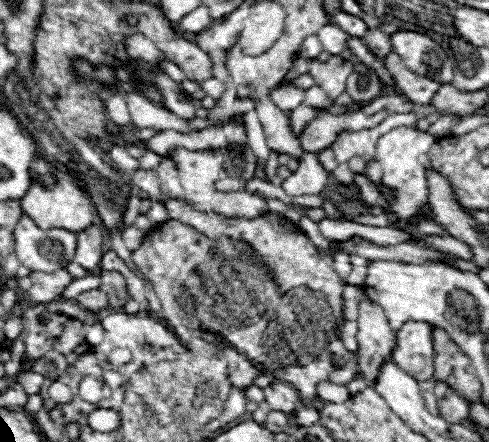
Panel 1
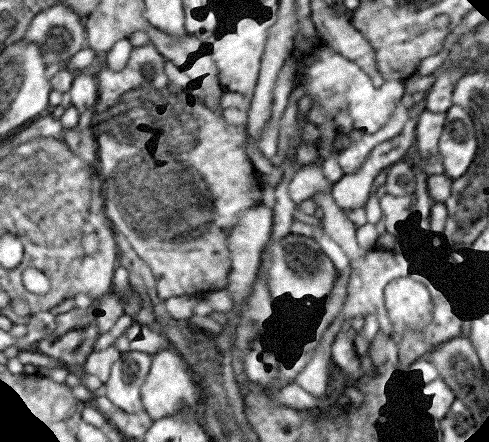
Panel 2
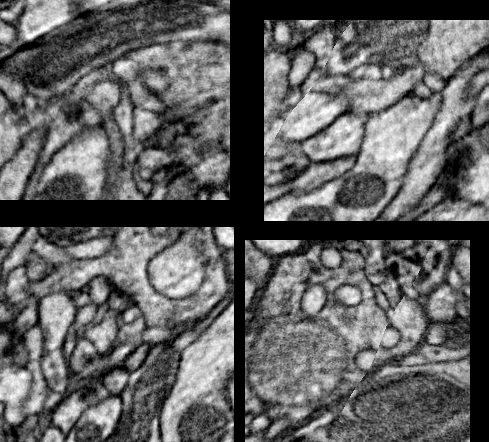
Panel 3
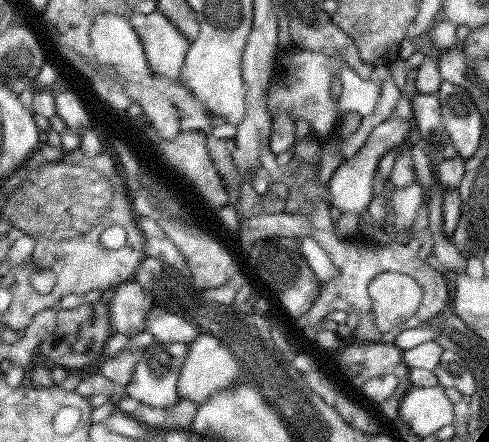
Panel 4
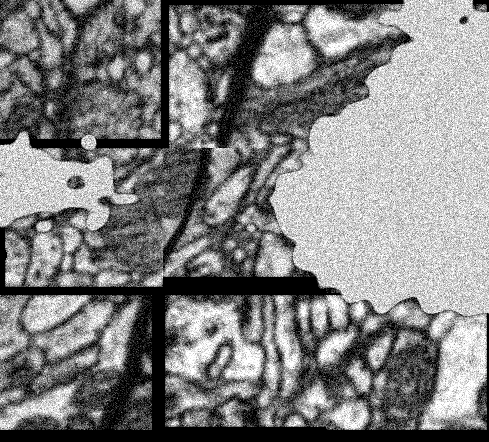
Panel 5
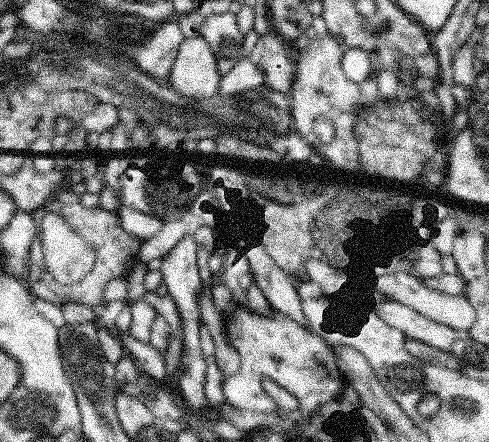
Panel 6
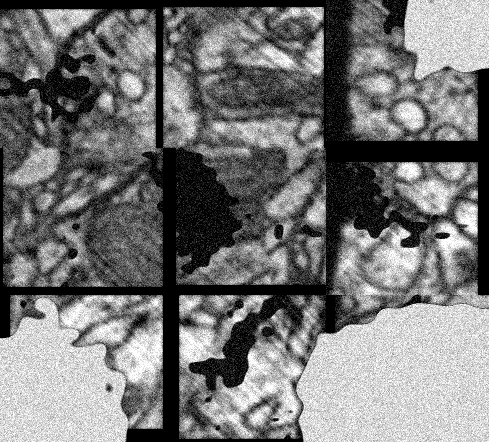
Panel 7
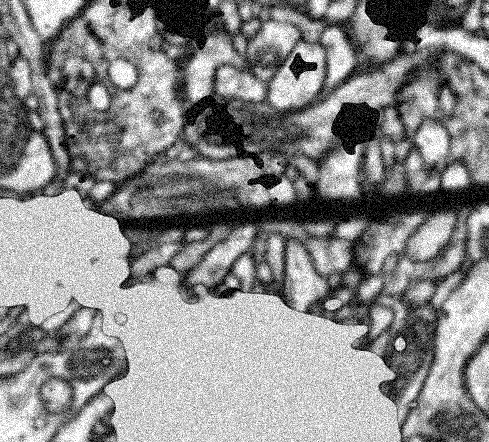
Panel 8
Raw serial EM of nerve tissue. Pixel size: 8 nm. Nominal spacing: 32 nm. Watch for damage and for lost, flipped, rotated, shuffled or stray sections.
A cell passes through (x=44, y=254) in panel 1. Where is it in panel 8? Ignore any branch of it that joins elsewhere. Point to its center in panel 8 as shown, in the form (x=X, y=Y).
(x=268, y=50)

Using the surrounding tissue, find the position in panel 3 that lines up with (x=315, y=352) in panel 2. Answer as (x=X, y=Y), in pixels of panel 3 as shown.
(x=129, y=139)

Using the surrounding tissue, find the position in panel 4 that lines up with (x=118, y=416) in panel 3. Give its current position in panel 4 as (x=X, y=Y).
(x=476, y=141)

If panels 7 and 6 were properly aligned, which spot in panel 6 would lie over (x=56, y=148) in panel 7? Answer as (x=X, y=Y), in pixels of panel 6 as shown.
(x=454, y=159)

